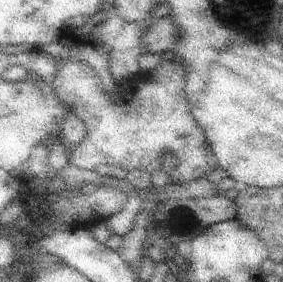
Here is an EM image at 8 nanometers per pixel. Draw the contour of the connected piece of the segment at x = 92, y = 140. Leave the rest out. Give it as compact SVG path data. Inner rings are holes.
M53 58L55 68L57 69L56 77L52 83L55 92L57 93L58 99L61 99L66 106L71 108L71 111L74 112L87 127L87 134L85 140L82 143L79 143L76 147L73 148L72 161L79 168L84 168L87 170L96 171L98 167L104 167L107 165L119 165L123 168L129 170L144 170L148 173L156 173L156 171L163 170L162 160L166 157L166 153L174 153L178 157L178 182L182 185L188 185L192 181L196 181L200 178L204 178L206 175L210 175L214 170L219 167L218 159L214 157L214 151L210 149L208 142L206 141L206 133L198 127L198 123L194 121L194 117L190 115L190 109L188 109L188 101L186 101L186 71L184 71L184 65L180 61L175 62L167 59L162 59L162 61L156 66L156 68L151 72L139 71L134 77L122 80L115 90L111 94L107 94L103 88L102 78L96 73L90 65L83 61L76 61L70 58Z

